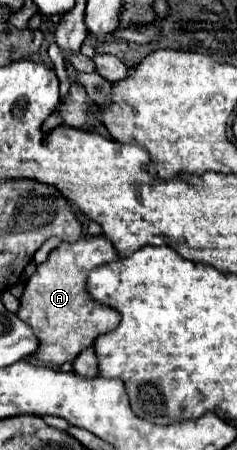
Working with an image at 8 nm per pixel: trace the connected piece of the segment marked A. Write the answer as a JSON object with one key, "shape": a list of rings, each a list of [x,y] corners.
{"shape":[[[105,236],[97,238],[81,238],[77,242],[63,242],[57,246],[49,258],[37,266],[35,274],[25,284],[25,290],[19,298],[21,306],[17,310],[17,316],[31,326],[35,332],[39,346],[35,350],[35,358],[43,364],[61,366],[65,362],[73,362],[77,354],[89,346],[93,346],[95,338],[111,332],[119,326],[121,316],[115,310],[109,310],[107,306],[97,304],[91,300],[85,288],[87,274],[107,262],[117,260],[115,248],[107,242]]]}

